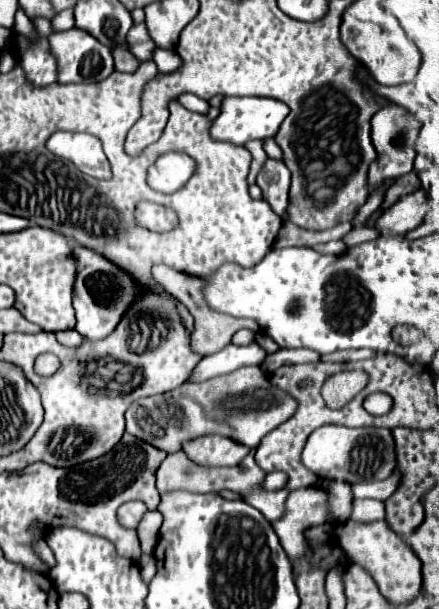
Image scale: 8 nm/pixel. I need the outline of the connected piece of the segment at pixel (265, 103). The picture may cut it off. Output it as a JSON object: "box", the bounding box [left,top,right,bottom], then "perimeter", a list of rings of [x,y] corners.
{"box":[210,97,290,145],"perimeter":[[[226,97],[222,101],[218,119],[210,127],[210,137],[214,141],[226,141],[232,145],[246,145],[252,139],[268,139],[278,133],[288,113],[290,107],[286,103],[270,97]]]}

